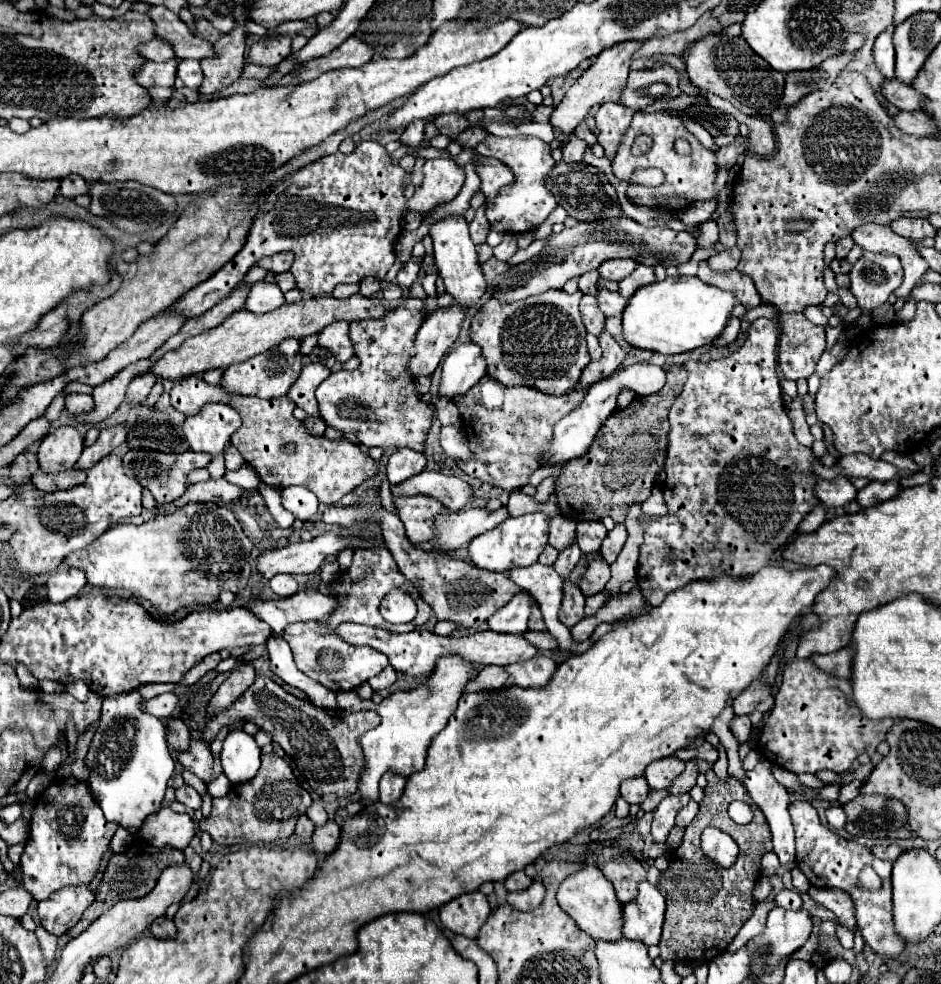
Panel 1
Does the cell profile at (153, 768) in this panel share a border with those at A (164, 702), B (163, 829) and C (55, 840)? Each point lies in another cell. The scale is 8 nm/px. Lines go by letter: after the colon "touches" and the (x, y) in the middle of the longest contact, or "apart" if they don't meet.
A: touches (150, 713)
B: touches (144, 820)
C: touches (99, 806)

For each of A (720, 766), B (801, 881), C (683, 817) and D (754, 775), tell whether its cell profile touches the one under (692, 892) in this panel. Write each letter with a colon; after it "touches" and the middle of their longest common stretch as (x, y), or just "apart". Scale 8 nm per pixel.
A: touches (718, 776)
B: apart
C: touches (694, 817)
D: touches (767, 825)

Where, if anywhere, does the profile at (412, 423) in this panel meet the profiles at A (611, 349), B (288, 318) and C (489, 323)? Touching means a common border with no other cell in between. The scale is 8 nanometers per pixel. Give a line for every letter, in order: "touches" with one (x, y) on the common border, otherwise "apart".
A: apart
B: touches (366, 318)
C: apart

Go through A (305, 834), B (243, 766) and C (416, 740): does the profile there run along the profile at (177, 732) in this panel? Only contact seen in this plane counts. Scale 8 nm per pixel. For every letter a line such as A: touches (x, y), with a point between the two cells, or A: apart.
A: apart
B: apart
C: apart

